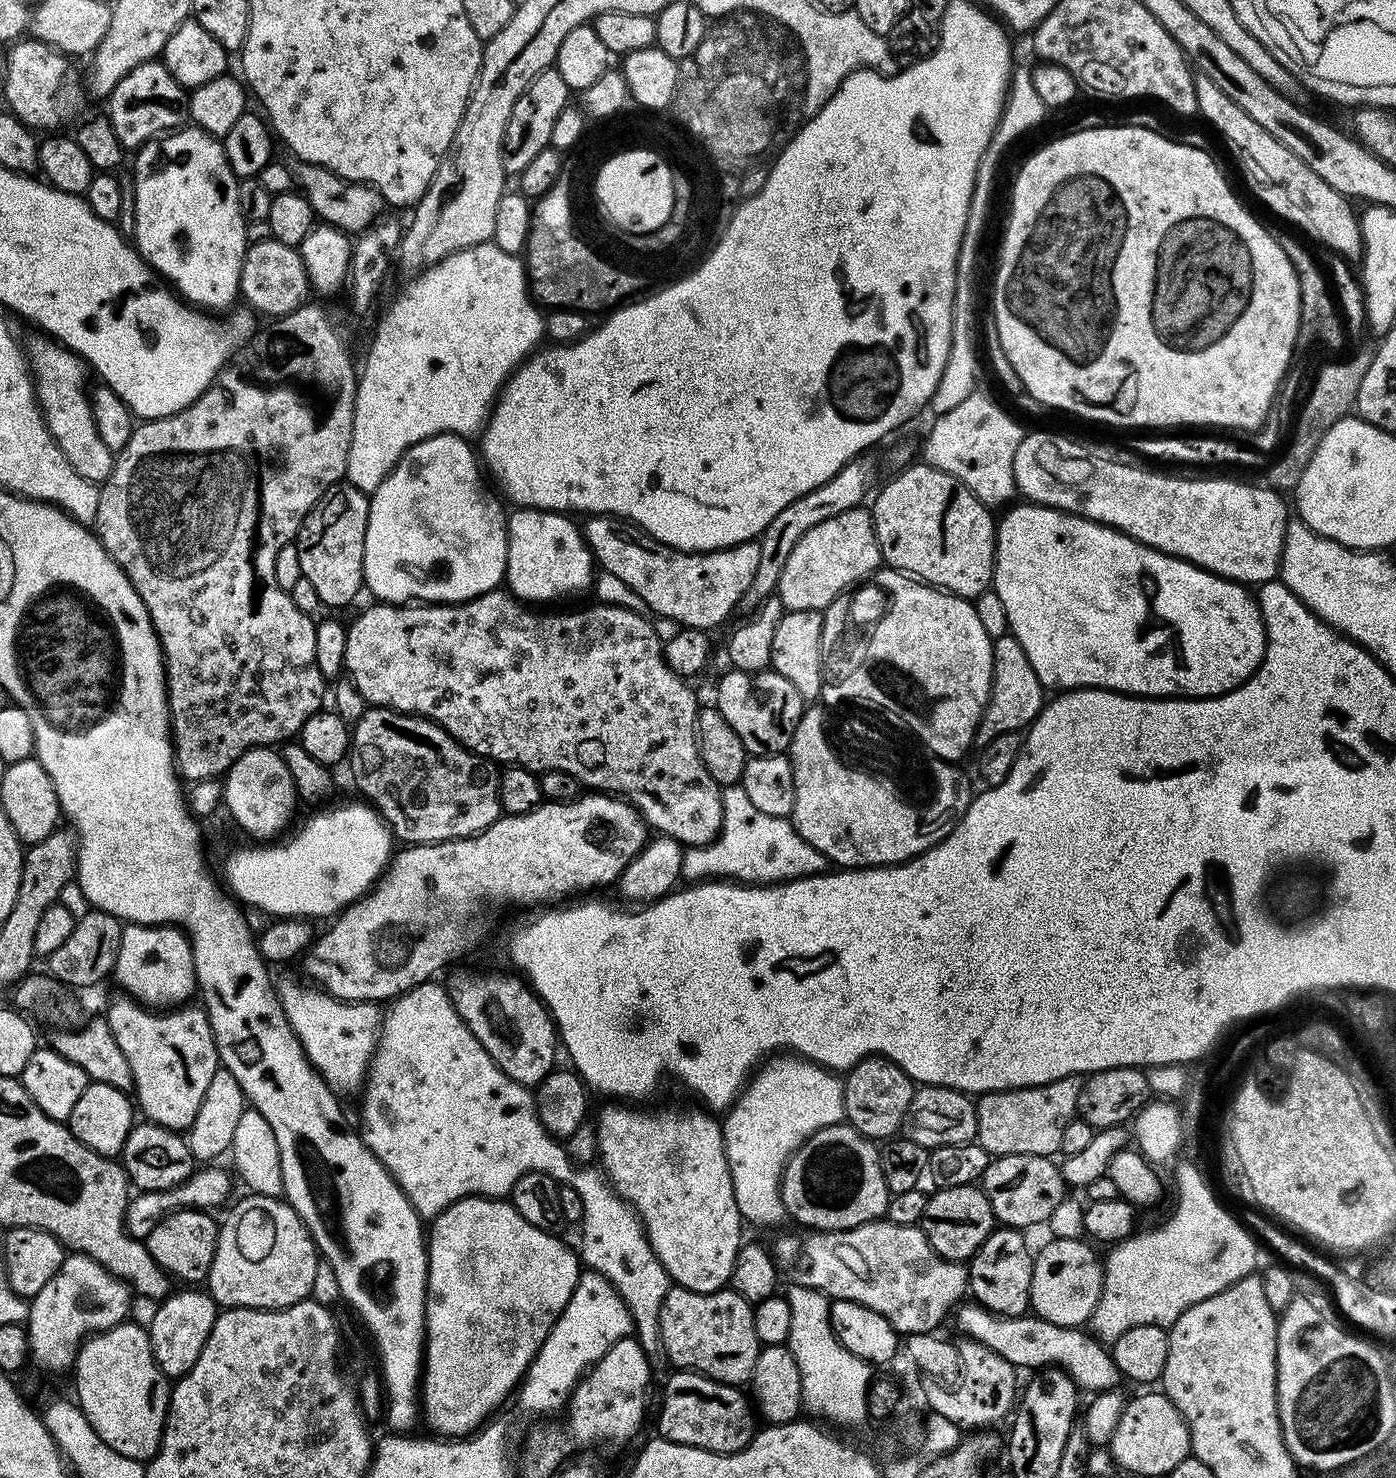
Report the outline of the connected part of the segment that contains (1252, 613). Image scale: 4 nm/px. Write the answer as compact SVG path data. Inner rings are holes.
M1020 502L1017 508L1011 508L1007 509L1009 512L1005 514L1004 521L1001 519L996 526L996 562L991 587L998 598L1002 598L1002 606L1006 606L1010 635L1020 643L1026 658L1030 658L1030 666L1045 689L1105 688L1107 692L1122 692L1141 698L1172 698L1177 694L1184 698L1211 698L1225 696L1239 688L1264 661L1264 619L1260 617L1257 601L1248 597L1249 589L1245 585L1215 576L1213 572L1206 572L1179 556L1167 556L1157 548L1097 520L1087 520L1084 516L1031 502Z

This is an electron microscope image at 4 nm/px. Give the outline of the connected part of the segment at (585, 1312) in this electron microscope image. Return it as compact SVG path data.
M581 1271L578 1286L562 1314L552 1325L546 1342L538 1350L535 1360L518 1388L520 1408L524 1412L556 1412L565 1407L569 1396L584 1373L598 1363L618 1341L634 1332L632 1311L624 1297L617 1293L611 1281L601 1272Z

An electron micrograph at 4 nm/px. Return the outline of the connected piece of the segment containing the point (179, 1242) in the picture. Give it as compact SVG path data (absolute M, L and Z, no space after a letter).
M184 1208L180 1212L172 1212L164 1220L159 1220L150 1230L146 1238L150 1254L154 1262L158 1262L160 1269L168 1273L169 1277L177 1281L188 1280L184 1282L207 1281L220 1233L220 1224L208 1216L211 1215L207 1211Z

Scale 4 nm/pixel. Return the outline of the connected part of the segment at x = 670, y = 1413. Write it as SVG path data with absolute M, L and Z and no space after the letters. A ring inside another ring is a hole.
M676 1370L673 1373L664 1384L664 1401L660 1404L659 1435L663 1439L725 1454L741 1452L751 1444L758 1431L757 1417L753 1405L748 1405L737 1385L711 1380L699 1372Z

